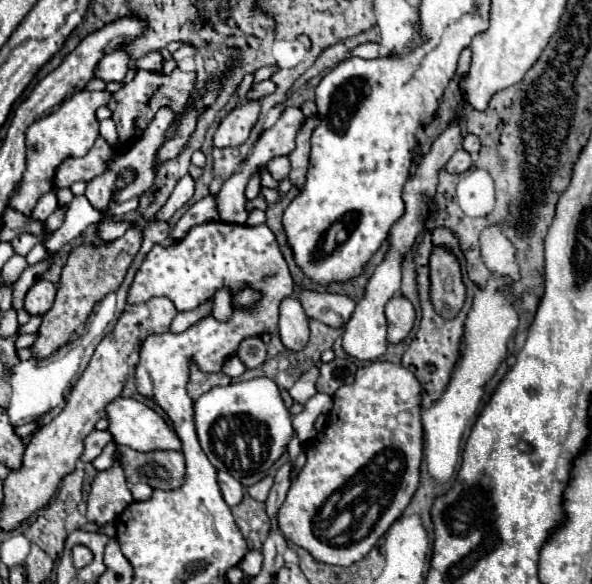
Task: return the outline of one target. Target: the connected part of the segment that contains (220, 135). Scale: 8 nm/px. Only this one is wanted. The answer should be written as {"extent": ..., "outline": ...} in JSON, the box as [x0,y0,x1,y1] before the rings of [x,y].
{"extent":[213,101,261,147],"outline":[[[247,101],[245,105],[235,107],[219,123],[219,129],[215,131],[215,137],[213,137],[215,147],[239,147],[241,143],[245,143],[253,125],[257,123],[259,111],[261,107],[257,101]]]}

